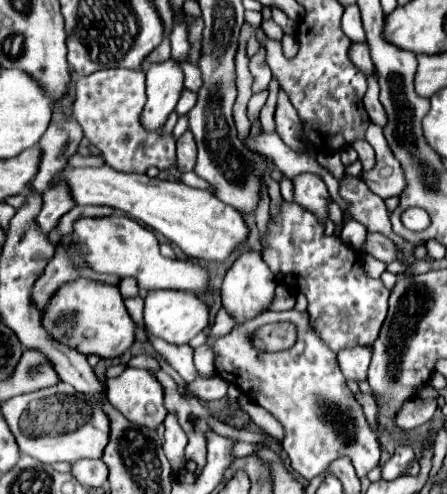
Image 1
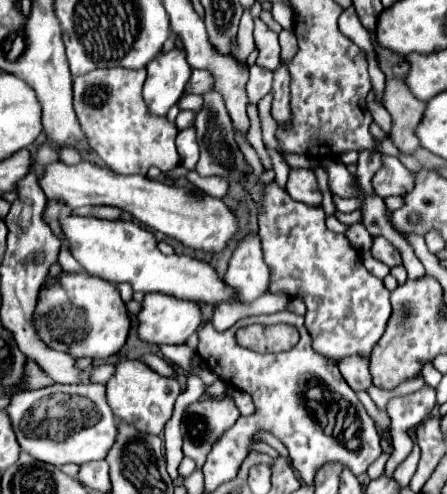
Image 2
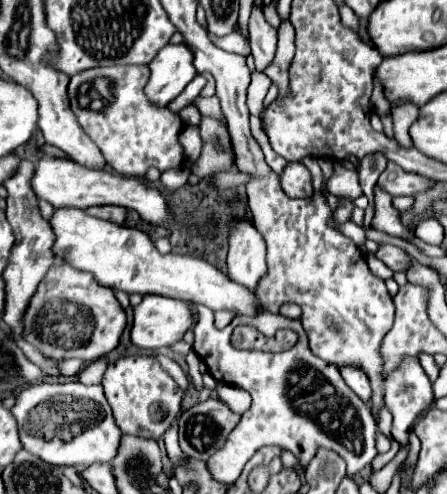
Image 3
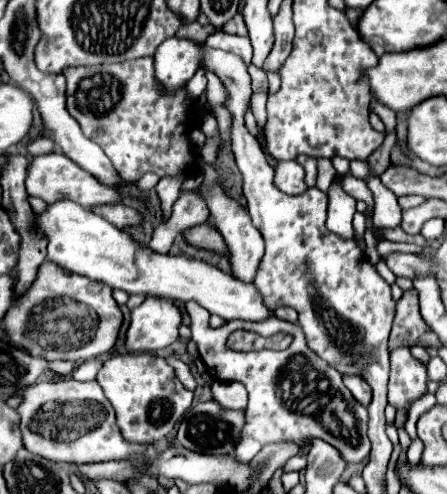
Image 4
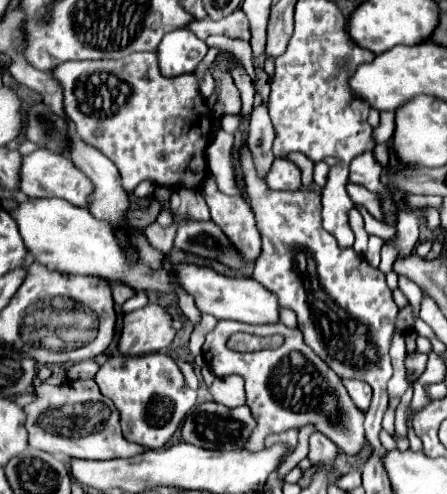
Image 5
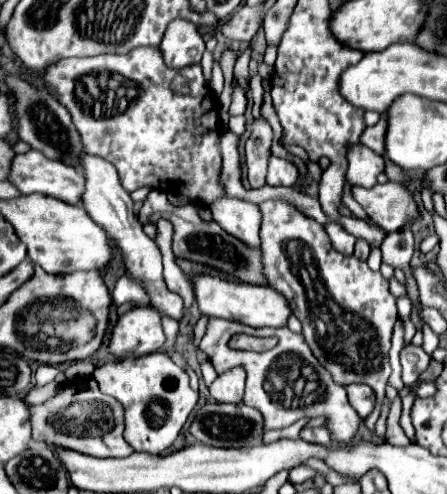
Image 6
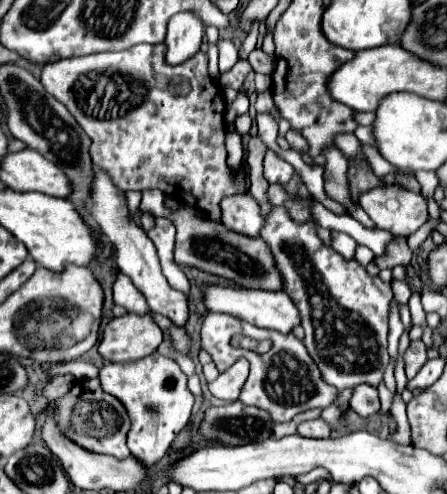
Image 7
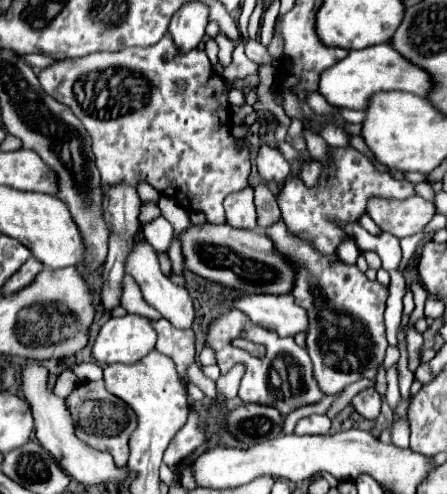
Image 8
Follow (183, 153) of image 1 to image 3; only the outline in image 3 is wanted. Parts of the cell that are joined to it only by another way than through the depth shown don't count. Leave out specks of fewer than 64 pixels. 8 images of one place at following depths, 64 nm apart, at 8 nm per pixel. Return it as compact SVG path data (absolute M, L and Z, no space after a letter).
M186 126L182 132L180 132L180 144L184 148L184 156L186 156L186 162L188 164L194 164L200 156L200 148L202 148L202 142L200 142L200 134L198 134L198 126Z

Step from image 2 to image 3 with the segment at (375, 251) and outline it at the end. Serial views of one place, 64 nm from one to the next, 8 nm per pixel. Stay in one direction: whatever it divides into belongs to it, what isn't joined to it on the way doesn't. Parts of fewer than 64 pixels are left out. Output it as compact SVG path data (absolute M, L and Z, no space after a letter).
M380 244L378 252L374 254L378 260L382 260L390 270L406 270L408 268L408 254L398 248L398 246L392 246L392 244Z

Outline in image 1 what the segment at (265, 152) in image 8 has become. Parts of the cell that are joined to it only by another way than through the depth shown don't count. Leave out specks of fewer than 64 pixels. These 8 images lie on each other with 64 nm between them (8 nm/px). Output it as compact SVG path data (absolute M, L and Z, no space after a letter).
M300 174L292 180L294 184L294 200L308 208L316 218L320 218L320 224L328 222L328 202L332 202L332 196L326 188L326 184L314 176L314 174Z

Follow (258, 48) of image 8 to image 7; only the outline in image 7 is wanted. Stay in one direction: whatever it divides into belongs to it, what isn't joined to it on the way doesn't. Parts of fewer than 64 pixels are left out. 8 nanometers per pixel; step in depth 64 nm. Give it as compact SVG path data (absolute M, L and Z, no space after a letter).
M254 49L250 53L248 61L257 73L269 75L275 68L275 59L270 58L262 49Z

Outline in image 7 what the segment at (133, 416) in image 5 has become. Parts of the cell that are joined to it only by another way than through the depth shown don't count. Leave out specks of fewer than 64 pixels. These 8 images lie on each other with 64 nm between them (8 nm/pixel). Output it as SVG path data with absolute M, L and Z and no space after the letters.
M152 352L136 362L108 362L100 368L98 378L104 392L116 396L130 416L128 448L132 456L140 458L144 464L148 464L148 468L152 468L168 452L178 432L190 420L194 394L188 390L186 374L170 358Z

